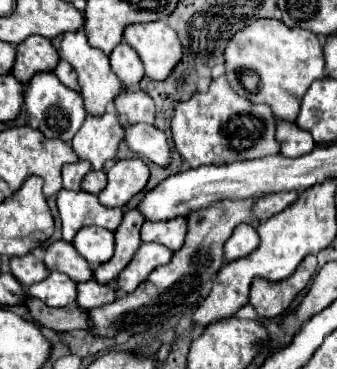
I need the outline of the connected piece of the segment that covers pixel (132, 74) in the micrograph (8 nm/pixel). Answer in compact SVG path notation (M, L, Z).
M122 42L120 46L116 46L112 50L110 66L112 66L114 74L120 78L122 86L126 86L126 88L136 88L144 76L142 60L136 56L136 50L130 48L126 42Z

